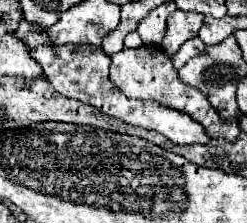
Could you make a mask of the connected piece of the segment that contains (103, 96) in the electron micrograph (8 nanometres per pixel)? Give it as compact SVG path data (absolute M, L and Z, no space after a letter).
M74 44L52 46L52 48L38 46L30 54L42 66L44 76L54 86L54 90L58 90L66 98L86 102L86 104L102 110L104 114L114 116L118 120L124 120L128 124L142 126L146 130L154 130L154 132L166 136L168 140L172 140L174 144L208 144L212 140L206 134L204 126L194 122L184 112L164 108L156 102L148 102L148 100L130 100L130 98L126 98L118 88L112 86L112 82L108 78L110 56L98 46L74 46Z

